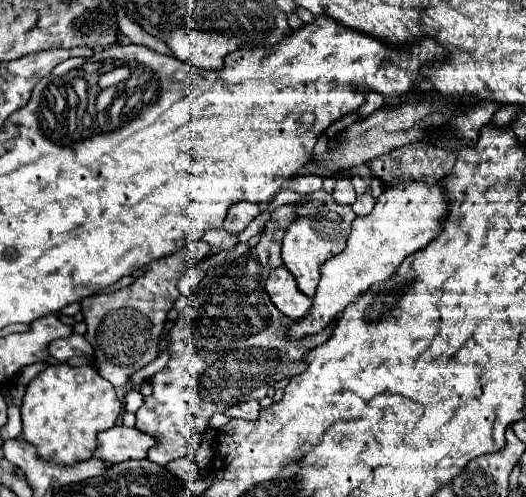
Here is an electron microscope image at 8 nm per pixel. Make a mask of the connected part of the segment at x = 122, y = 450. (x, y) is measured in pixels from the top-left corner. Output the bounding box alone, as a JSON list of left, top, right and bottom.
[93,425,155,463]

